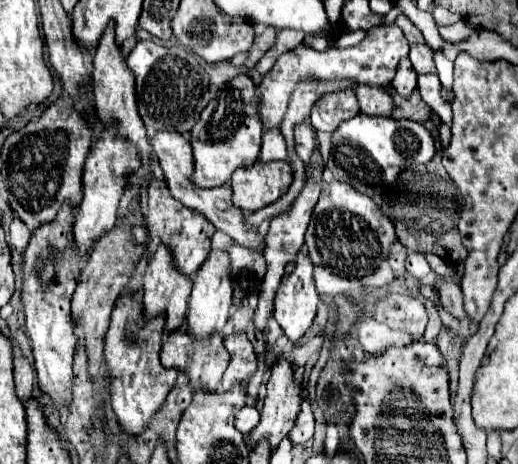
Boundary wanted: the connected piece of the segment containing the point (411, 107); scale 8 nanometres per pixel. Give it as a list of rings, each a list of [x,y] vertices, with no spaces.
[[[384,86],[384,90],[388,90],[388,94],[392,96],[396,108],[392,110],[392,116],[394,118],[410,118],[414,122],[420,122],[424,124],[438,140],[438,126],[440,126],[440,118],[434,110],[428,108],[428,104],[422,100],[422,96],[418,92],[414,92],[412,96],[402,96],[398,92],[392,90],[392,86]]]

